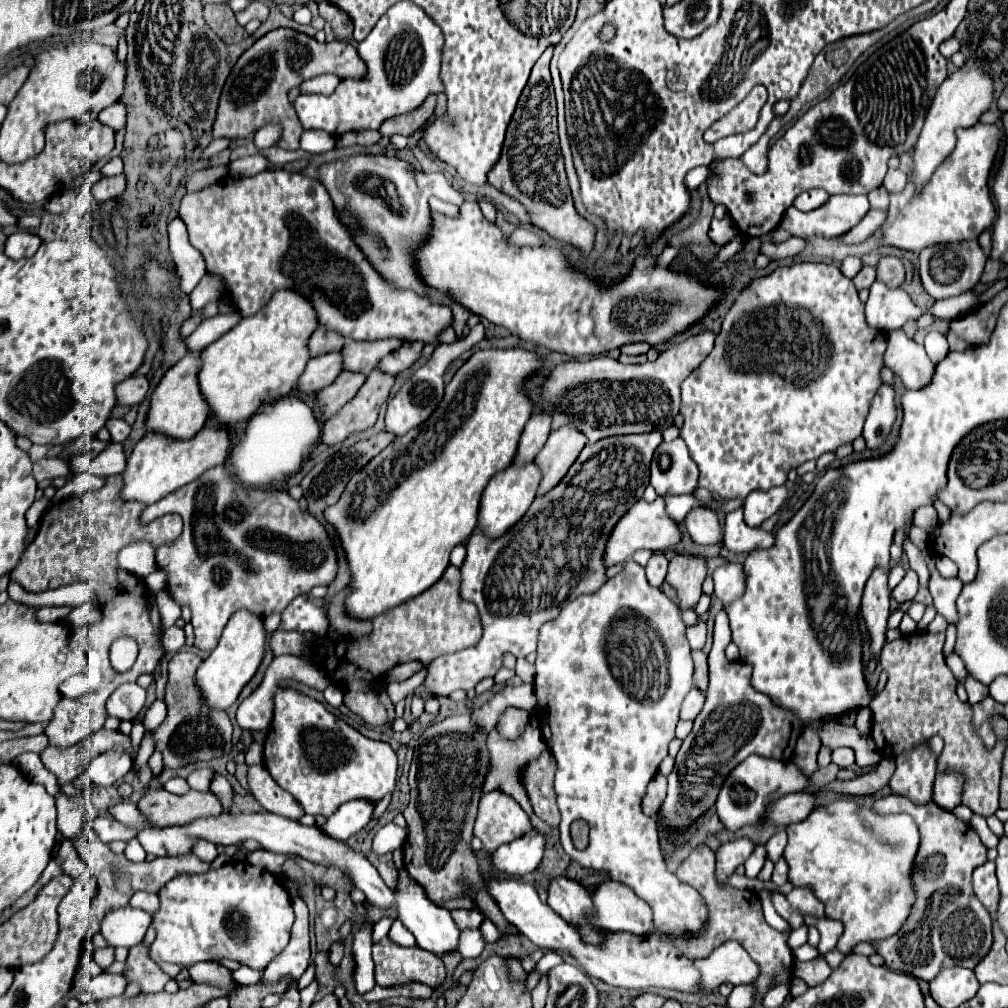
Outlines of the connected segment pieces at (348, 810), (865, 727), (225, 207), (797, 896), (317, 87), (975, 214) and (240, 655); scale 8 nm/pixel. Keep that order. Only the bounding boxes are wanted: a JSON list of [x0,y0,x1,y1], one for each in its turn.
[[319,800,375,840],[855,708,872,733],[179,170,451,342],[787,888,825,916],[301,74,341,94],[881,124,1001,252],[197,610,267,710]]

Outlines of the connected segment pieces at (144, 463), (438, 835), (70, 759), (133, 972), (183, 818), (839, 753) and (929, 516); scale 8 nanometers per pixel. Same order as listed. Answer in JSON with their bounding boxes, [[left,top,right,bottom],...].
[[123,428,231,506],[403,714,491,902],[39,730,131,784],[125,942,171,994],[137,788,223,828],[833,748,855,768],[913,504,937,532]]

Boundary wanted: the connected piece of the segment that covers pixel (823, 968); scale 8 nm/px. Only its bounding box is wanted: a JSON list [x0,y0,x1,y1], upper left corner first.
[792,957,832,987]

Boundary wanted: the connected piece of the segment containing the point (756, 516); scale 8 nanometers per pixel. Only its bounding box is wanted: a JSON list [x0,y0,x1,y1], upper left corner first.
[745,488,787,528]

